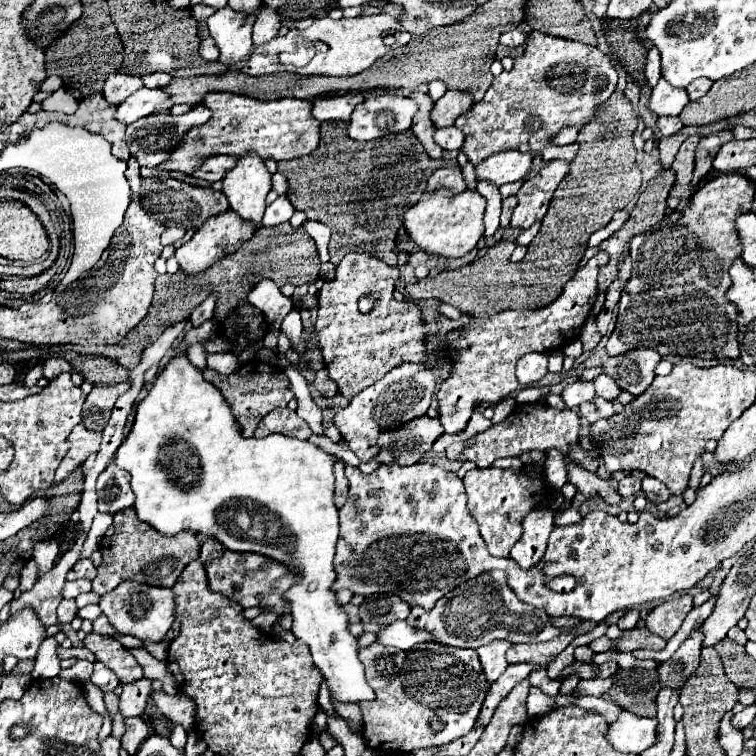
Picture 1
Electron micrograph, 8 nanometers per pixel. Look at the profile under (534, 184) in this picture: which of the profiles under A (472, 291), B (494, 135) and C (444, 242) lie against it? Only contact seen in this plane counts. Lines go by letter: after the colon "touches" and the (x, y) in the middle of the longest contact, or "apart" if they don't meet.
A: touches (555, 191)
B: touches (558, 159)
C: apart

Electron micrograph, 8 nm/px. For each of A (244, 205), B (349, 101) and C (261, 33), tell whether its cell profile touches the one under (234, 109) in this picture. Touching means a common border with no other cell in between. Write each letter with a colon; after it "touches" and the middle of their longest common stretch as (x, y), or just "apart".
A: touches (252, 153)
B: touches (312, 114)
C: apart

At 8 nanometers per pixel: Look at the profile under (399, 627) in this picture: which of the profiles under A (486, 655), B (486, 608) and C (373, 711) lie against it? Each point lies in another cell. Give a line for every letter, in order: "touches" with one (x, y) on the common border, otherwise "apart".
A: apart
B: touches (422, 629)
C: touches (405, 650)

